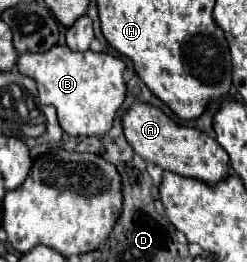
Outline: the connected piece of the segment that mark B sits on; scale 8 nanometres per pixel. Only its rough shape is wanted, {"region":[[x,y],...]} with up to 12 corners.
{"region":[[64,44],[18,54],[74,138],[106,134],[126,66]]}

